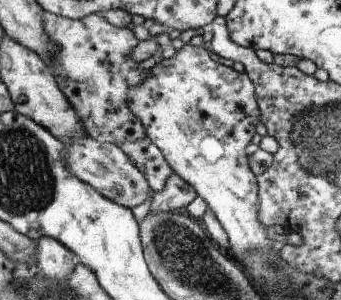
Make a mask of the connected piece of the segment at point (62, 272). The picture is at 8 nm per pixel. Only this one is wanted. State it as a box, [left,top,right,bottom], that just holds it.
[37,237,80,279]

